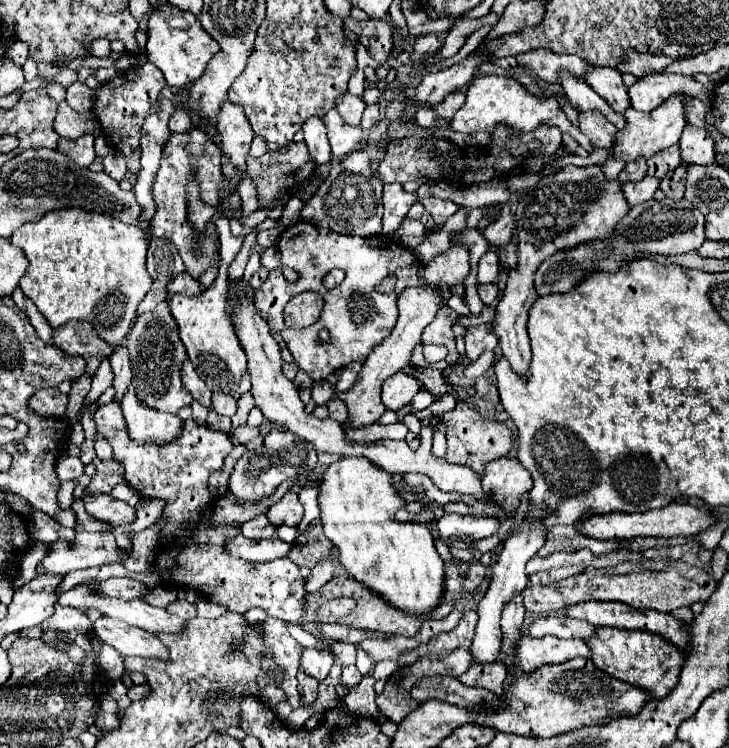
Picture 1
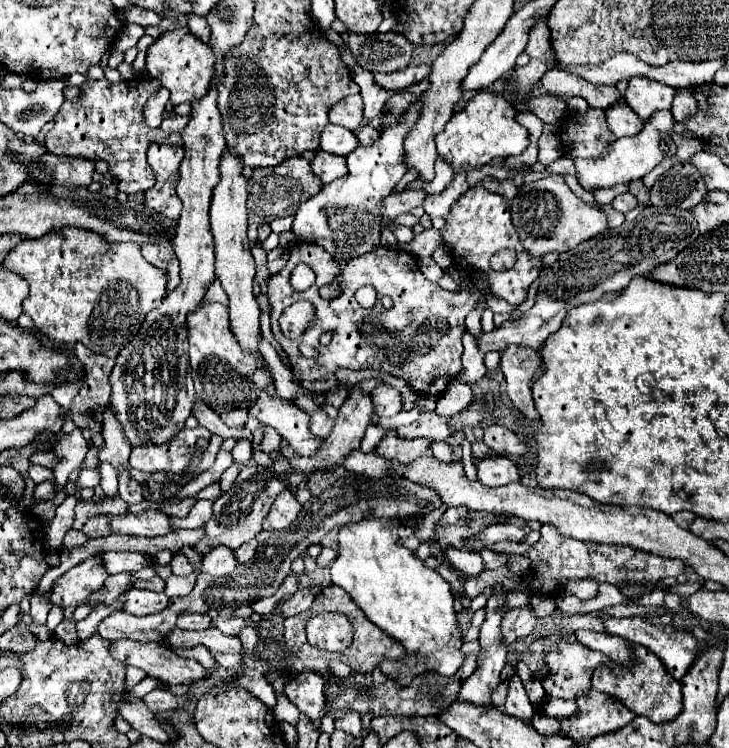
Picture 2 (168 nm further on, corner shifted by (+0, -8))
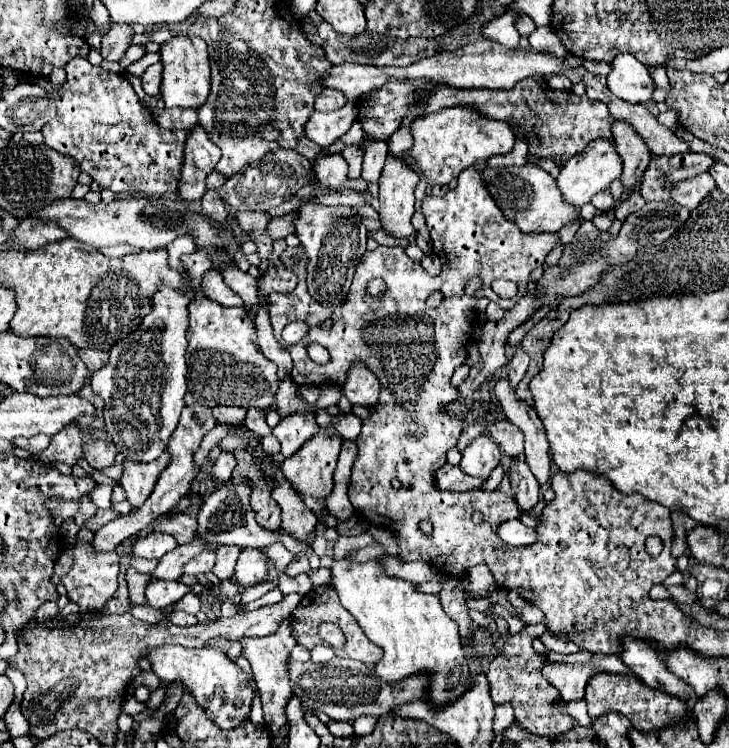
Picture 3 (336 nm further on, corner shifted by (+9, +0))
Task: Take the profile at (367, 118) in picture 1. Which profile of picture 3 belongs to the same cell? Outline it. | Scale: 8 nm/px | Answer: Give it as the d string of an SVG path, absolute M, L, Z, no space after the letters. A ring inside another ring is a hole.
M365 139L365 159L363 159L363 173L365 181L377 183L385 157L387 157L387 143L381 139Z

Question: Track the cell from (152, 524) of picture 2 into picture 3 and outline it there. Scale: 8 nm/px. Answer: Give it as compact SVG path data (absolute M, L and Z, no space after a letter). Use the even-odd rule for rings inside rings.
M165 513L163 517L153 519L149 523L159 533L169 533L177 539L177 543L191 543L197 529L197 519L189 513Z

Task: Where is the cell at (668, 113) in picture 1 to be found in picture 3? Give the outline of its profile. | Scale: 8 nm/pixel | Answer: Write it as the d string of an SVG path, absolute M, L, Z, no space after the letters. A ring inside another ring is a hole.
M595 139L589 143L581 153L573 155L561 169L557 181L557 187L563 193L563 199L575 207L581 207L591 201L591 197L603 189L609 187L611 181L621 177L621 155L617 155L617 147L613 139Z

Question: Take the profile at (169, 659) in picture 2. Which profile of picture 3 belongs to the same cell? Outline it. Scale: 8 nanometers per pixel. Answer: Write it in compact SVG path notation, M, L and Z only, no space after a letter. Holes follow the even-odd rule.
M161 645L153 647L153 651L147 653L147 659L151 661L151 671L163 683L181 681L219 727L231 729L239 725L243 719L247 719L251 711L253 689L247 683L247 675L225 653L211 647L187 649L181 645Z

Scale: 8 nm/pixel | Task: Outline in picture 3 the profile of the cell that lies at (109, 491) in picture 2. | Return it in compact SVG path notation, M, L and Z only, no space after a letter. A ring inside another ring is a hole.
M97 485L91 493L91 499L95 501L95 505L99 509L109 509L111 507L111 491L113 487L111 485Z

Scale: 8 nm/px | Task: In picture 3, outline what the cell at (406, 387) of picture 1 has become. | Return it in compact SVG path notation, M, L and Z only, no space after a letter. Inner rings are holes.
M355 363L349 369L347 381L343 383L343 391L353 405L373 407L379 401L381 385L379 385L379 379L367 367L363 367L361 363Z

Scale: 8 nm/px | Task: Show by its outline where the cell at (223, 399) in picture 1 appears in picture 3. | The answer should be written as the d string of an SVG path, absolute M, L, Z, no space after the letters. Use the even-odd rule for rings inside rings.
M213 407L213 417L219 423L229 423L229 425L239 425L245 419L247 409L245 407Z

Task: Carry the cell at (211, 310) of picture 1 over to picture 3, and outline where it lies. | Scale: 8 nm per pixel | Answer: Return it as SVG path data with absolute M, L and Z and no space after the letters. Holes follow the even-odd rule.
M197 295L189 303L189 329L187 329L187 389L195 395L195 401L205 407L215 405L241 405L241 407L269 407L279 387L277 365L269 361L257 347L257 335L253 321L247 319L243 309L221 307L219 303Z

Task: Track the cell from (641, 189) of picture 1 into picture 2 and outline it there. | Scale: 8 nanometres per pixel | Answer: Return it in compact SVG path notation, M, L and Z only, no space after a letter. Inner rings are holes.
M622 193L622 195L618 195L618 197L614 197L614 201L612 201L612 207L616 209L616 211L620 211L620 213L628 213L630 209L634 209L638 203L636 203L636 197L632 195L632 193Z

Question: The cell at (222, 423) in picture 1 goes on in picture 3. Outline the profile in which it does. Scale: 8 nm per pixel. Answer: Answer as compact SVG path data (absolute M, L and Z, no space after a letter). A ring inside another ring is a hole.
M167 449L159 459L153 463L133 463L131 459L125 459L123 463L123 475L121 475L121 485L127 493L127 499L133 507L139 507L149 493L153 491L161 471L169 465L169 453Z

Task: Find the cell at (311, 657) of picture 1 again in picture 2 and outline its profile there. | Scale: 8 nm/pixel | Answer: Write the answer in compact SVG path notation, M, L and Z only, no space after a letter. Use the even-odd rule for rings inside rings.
M304 671L298 673L298 679L286 687L286 697L298 707L300 715L312 721L320 731L320 719L324 717L324 679L318 673Z

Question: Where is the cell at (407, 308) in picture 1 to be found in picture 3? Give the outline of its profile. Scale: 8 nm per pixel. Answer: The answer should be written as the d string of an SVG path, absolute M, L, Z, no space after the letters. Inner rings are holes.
M325 425L313 439L309 439L309 443L305 443L305 447L301 447L301 451L297 451L297 455L291 455L289 459L285 459L281 463L283 475L293 483L293 487L299 491L299 495L311 495L311 497L321 499L331 493L333 471L337 465L341 443L343 443L343 437L335 431L335 427Z

